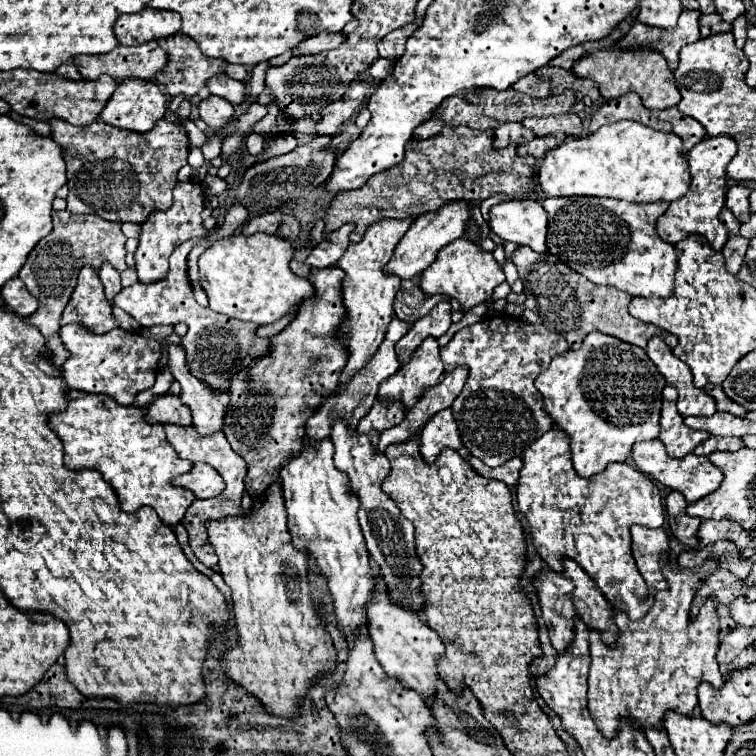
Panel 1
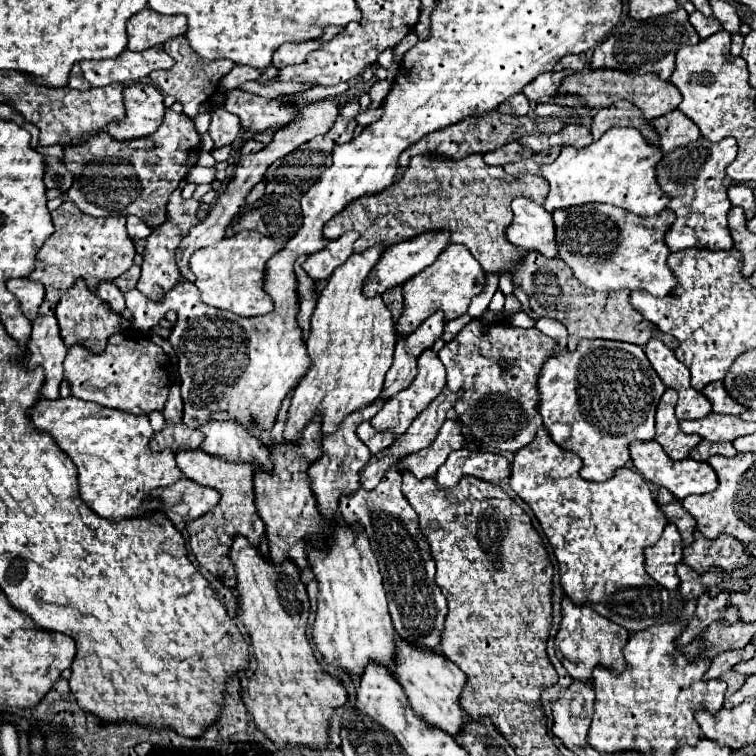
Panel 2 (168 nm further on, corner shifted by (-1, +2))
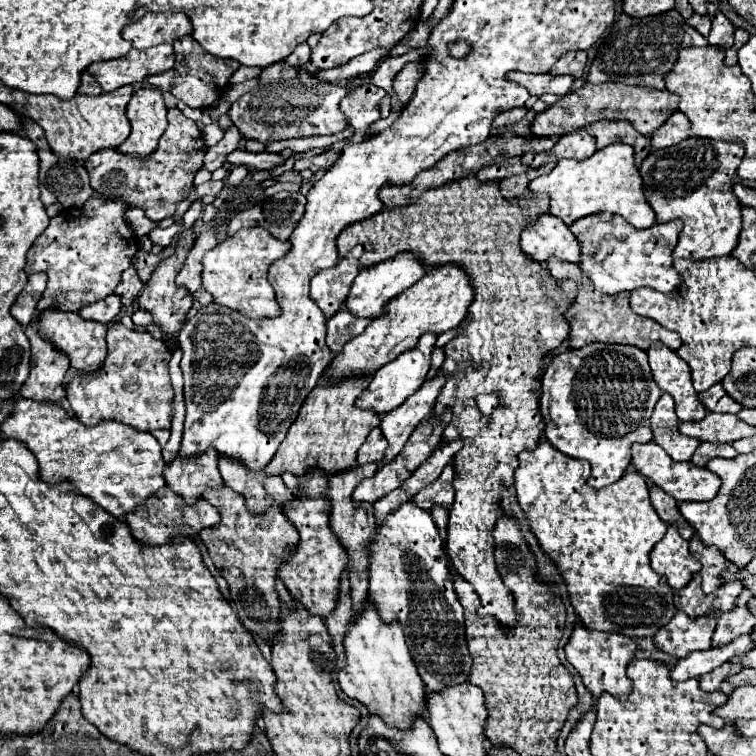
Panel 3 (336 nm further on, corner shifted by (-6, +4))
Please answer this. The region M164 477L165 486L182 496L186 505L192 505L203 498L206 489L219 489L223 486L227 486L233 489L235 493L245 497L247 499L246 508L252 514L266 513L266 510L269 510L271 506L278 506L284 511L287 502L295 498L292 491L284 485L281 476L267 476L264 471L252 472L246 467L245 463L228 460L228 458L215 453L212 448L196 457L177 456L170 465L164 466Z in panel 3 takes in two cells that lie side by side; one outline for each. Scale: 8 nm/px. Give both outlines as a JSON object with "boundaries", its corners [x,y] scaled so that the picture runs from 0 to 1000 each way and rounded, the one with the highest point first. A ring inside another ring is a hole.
{"boundaries":[[[[280,593],[259,604],[234,603],[217,616],[218,643],[241,656],[246,668],[254,668],[269,659],[272,647],[298,643],[288,615],[290,601]]],[[[290,602],[288,619],[298,643],[308,647],[311,652],[316,652],[317,656],[327,660],[325,672],[329,673],[329,679],[348,680],[358,669],[368,669],[376,676],[380,664],[390,659],[386,649],[376,642],[372,630],[353,630],[349,623],[343,623],[341,626],[333,624],[325,618],[324,612],[302,608],[302,606],[294,602]]]]}

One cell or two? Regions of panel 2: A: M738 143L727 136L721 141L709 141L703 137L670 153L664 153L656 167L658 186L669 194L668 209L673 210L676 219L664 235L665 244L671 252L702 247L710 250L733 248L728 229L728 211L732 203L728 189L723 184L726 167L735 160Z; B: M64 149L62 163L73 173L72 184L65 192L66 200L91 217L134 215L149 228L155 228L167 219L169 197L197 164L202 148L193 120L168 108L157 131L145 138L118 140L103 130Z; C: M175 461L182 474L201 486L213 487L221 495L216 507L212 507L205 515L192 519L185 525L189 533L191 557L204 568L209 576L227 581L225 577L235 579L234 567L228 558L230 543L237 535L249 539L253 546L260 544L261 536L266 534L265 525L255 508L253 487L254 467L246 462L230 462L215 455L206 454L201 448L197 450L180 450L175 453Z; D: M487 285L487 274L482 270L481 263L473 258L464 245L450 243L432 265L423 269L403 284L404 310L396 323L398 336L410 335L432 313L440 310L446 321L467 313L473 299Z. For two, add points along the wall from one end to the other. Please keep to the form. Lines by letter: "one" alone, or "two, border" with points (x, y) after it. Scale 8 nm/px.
A: one
B: one
C: one
D: one

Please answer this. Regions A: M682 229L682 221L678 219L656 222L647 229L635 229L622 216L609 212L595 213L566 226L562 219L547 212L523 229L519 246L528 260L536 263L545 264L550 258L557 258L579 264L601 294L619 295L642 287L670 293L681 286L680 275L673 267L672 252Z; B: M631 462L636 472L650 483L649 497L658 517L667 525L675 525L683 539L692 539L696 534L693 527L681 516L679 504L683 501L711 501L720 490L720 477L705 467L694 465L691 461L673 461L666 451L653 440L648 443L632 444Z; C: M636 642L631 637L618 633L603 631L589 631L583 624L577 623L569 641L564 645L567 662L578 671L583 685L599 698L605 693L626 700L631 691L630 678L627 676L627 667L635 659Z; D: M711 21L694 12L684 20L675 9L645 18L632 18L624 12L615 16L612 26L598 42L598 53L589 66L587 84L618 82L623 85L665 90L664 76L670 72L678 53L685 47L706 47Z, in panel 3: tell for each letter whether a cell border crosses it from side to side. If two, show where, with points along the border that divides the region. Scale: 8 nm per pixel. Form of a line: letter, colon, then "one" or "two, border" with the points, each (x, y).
A: two, border (569, 226), (569, 231), (575, 237), (580, 247), (579, 264)
B: two, border (650, 484), (655, 484), (679, 503)
C: one
D: two, border (685, 20), (687, 24), (706, 36)

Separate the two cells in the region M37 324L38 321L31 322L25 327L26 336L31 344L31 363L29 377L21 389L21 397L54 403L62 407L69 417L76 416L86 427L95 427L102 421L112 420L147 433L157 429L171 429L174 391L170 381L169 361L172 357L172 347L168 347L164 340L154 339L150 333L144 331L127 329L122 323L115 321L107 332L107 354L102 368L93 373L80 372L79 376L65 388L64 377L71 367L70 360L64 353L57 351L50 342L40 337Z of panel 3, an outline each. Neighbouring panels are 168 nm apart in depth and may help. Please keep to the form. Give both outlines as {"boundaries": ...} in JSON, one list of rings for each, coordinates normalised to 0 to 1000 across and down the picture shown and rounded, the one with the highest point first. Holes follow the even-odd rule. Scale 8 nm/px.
{"boundaries":[[[[50,425],[41,426],[33,433],[34,444],[41,455],[41,480],[40,493],[36,504],[28,515],[28,525],[44,528],[50,532],[71,533],[82,538],[90,546],[90,550],[98,553],[99,546],[94,540],[90,528],[87,526],[87,513],[85,512],[85,499],[87,491],[94,485],[93,476],[89,475],[85,467],[75,464],[71,458],[63,451],[53,446],[49,438]]],[[[157,425],[149,426],[142,439],[142,468],[135,487],[123,493],[106,492],[87,512],[87,526],[103,557],[114,565],[126,565],[135,557],[156,557],[183,570],[200,573],[208,567],[226,567],[230,517],[224,496],[228,459],[217,450],[204,448],[198,440],[168,435]]]]}

